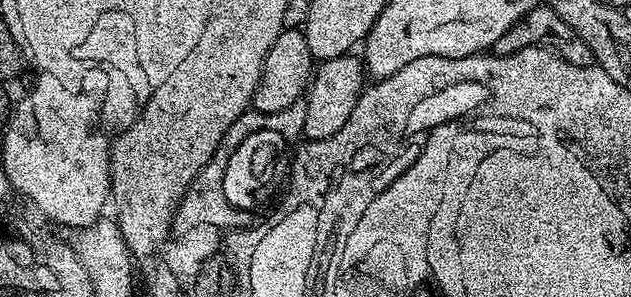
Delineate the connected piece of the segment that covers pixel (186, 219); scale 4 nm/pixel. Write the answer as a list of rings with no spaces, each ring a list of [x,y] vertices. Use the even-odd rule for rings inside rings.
[[[301,100],[290,104],[290,108],[286,108],[282,112],[263,114],[257,110],[249,109],[242,116],[238,116],[238,120],[234,120],[234,124],[230,124],[230,128],[226,128],[226,136],[222,136],[214,156],[210,156],[210,160],[204,165],[202,172],[192,181],[190,188],[184,194],[184,199],[176,209],[175,233],[177,235],[185,234],[190,232],[190,228],[198,228],[198,224],[210,224],[221,232],[232,232],[237,228],[247,227],[249,225],[248,218],[250,218],[249,211],[239,210],[234,204],[230,204],[230,200],[226,200],[224,191],[226,164],[230,164],[230,156],[234,156],[234,148],[238,148],[238,144],[242,144],[242,140],[246,140],[246,136],[254,136],[254,132],[259,130],[276,130],[283,138],[295,140],[297,137],[299,139],[304,133],[307,111],[308,102]]]

